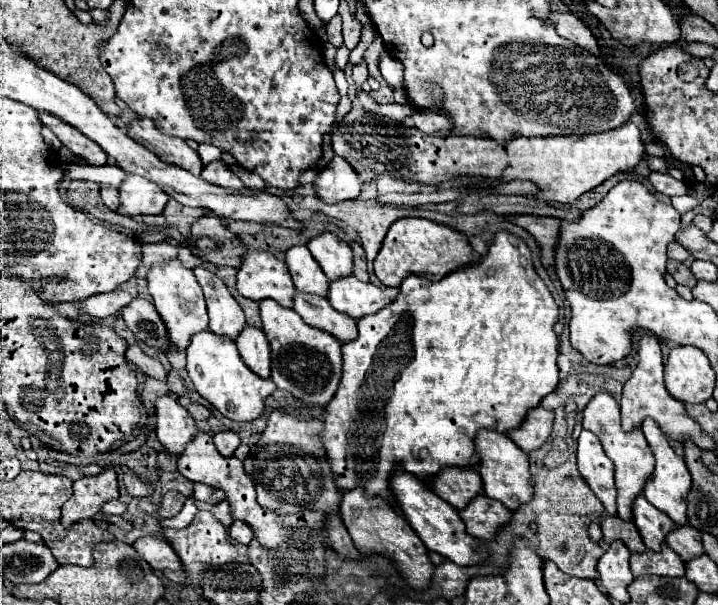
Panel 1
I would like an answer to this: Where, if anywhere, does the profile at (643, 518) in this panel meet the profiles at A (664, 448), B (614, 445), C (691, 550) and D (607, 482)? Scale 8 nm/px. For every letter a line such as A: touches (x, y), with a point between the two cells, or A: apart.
A: touches (659, 508)
B: touches (632, 503)
C: touches (669, 532)
D: apart

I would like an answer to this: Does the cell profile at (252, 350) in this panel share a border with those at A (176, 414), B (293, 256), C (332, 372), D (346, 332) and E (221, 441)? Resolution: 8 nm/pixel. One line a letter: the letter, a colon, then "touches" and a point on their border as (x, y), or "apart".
A: apart
B: apart
C: touches (270, 350)
D: apart
E: apart

